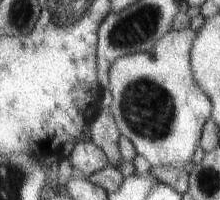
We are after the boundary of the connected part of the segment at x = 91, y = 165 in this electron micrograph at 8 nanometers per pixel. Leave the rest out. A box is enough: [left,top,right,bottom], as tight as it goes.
[68,139,110,178]

